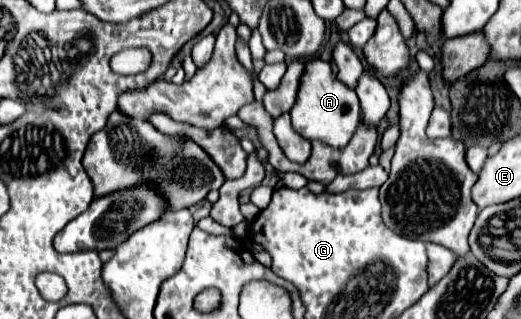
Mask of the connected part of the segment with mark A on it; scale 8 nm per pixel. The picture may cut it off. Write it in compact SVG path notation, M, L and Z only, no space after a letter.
M310 59L304 63L304 73L300 77L300 89L298 89L298 99L294 103L294 107L290 109L290 115L292 115L292 125L294 129L314 141L324 141L332 147L344 147L358 123L360 123L360 117L358 117L358 95L354 89L350 89L348 85L344 85L334 73L332 73L332 67L328 61L322 61L322 59Z

